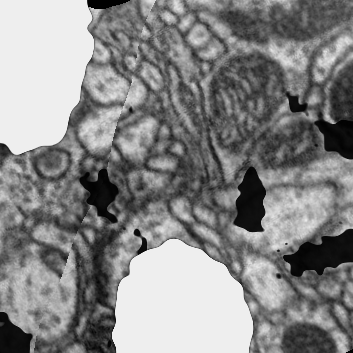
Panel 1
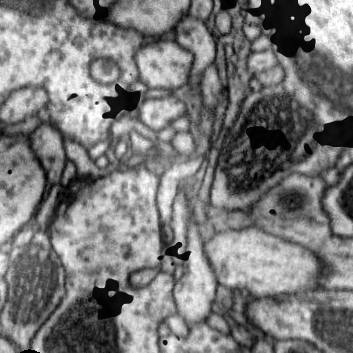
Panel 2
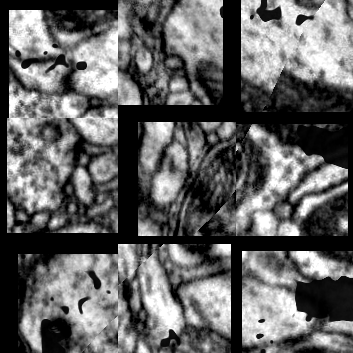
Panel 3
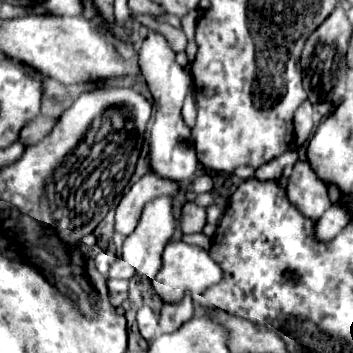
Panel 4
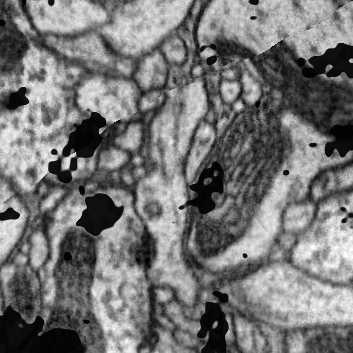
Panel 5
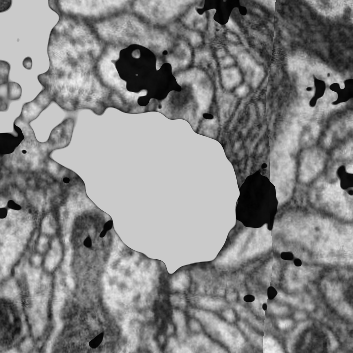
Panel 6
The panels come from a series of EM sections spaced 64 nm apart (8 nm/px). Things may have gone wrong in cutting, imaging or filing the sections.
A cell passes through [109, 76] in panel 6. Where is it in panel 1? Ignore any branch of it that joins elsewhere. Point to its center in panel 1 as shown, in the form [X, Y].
[103, 128]

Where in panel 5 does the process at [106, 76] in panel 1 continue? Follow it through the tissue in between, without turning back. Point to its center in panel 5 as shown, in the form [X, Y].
[162, 199]

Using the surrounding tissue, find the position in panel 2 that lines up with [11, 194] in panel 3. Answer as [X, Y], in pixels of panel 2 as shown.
[63, 131]

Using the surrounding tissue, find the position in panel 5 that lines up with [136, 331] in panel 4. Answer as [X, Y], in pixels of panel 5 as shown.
[188, 44]

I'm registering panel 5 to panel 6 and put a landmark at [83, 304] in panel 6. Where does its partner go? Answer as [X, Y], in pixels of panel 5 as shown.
[65, 308]

